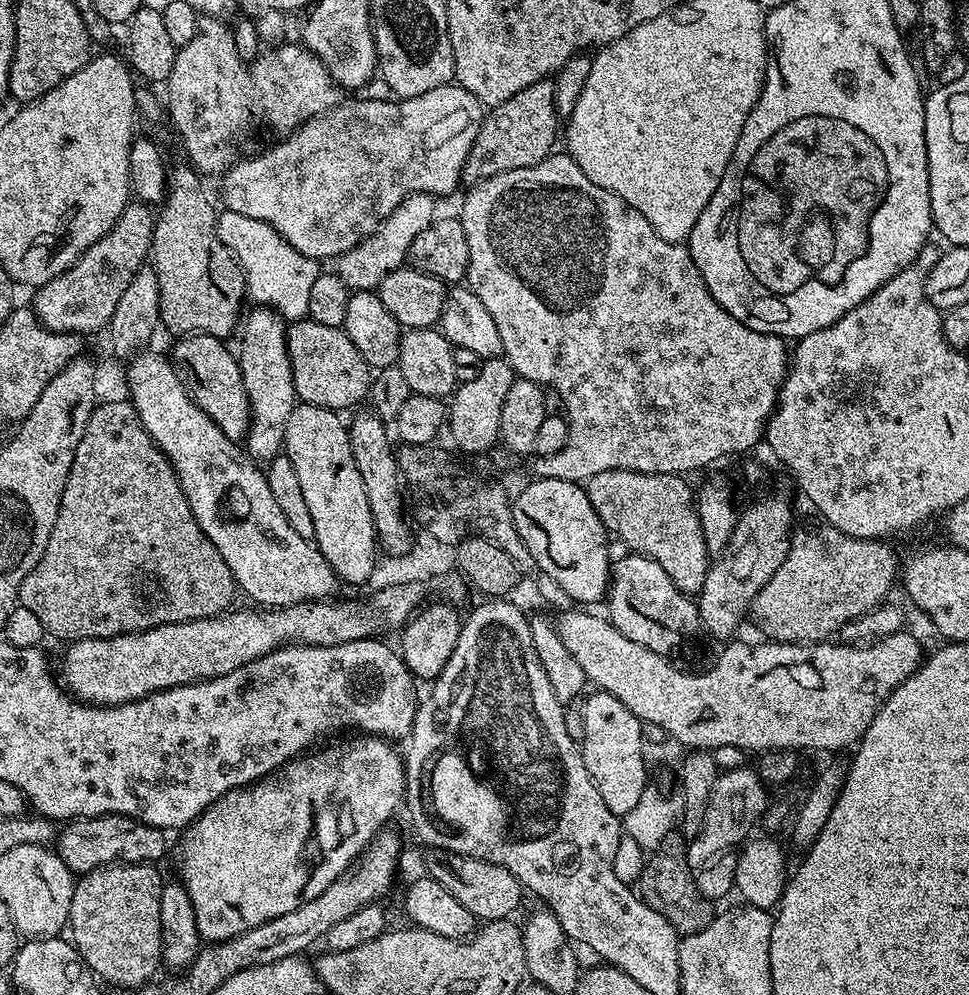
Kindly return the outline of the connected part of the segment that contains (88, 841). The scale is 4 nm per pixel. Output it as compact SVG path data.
M93 816L69 823L54 841L54 851L74 874L92 872L107 864L151 864L160 862L168 852L165 829L143 824L128 816Z

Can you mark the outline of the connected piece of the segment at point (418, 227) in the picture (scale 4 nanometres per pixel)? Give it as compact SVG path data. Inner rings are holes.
M415 192L407 196L389 214L372 235L365 240L359 240L353 248L337 256L334 260L334 270L346 282L346 286L353 290L376 290L379 289L382 278L394 270L405 267L410 242L422 234L437 219L437 201L426 192Z

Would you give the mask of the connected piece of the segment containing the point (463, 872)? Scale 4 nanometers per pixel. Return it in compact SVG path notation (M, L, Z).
M428 848L425 853L423 871L438 882L442 882L442 886L446 886L446 890L450 890L450 894L454 894L454 898L458 898L458 902L462 902L462 906L466 906L466 910L470 910L470 914L474 914L477 921L507 920L513 915L511 912L519 906L522 885L517 876L510 874L510 870L478 858L456 856L441 848Z

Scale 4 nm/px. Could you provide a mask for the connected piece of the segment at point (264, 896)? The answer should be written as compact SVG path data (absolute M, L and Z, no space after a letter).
M383 736L353 737L329 748L317 747L254 784L227 792L188 825L180 844L178 880L194 902L194 922L198 922L201 941L221 944L270 922L270 918L298 910L310 898L318 898L387 825L384 823L395 814L396 807L401 807L406 796L401 753L396 753Z

